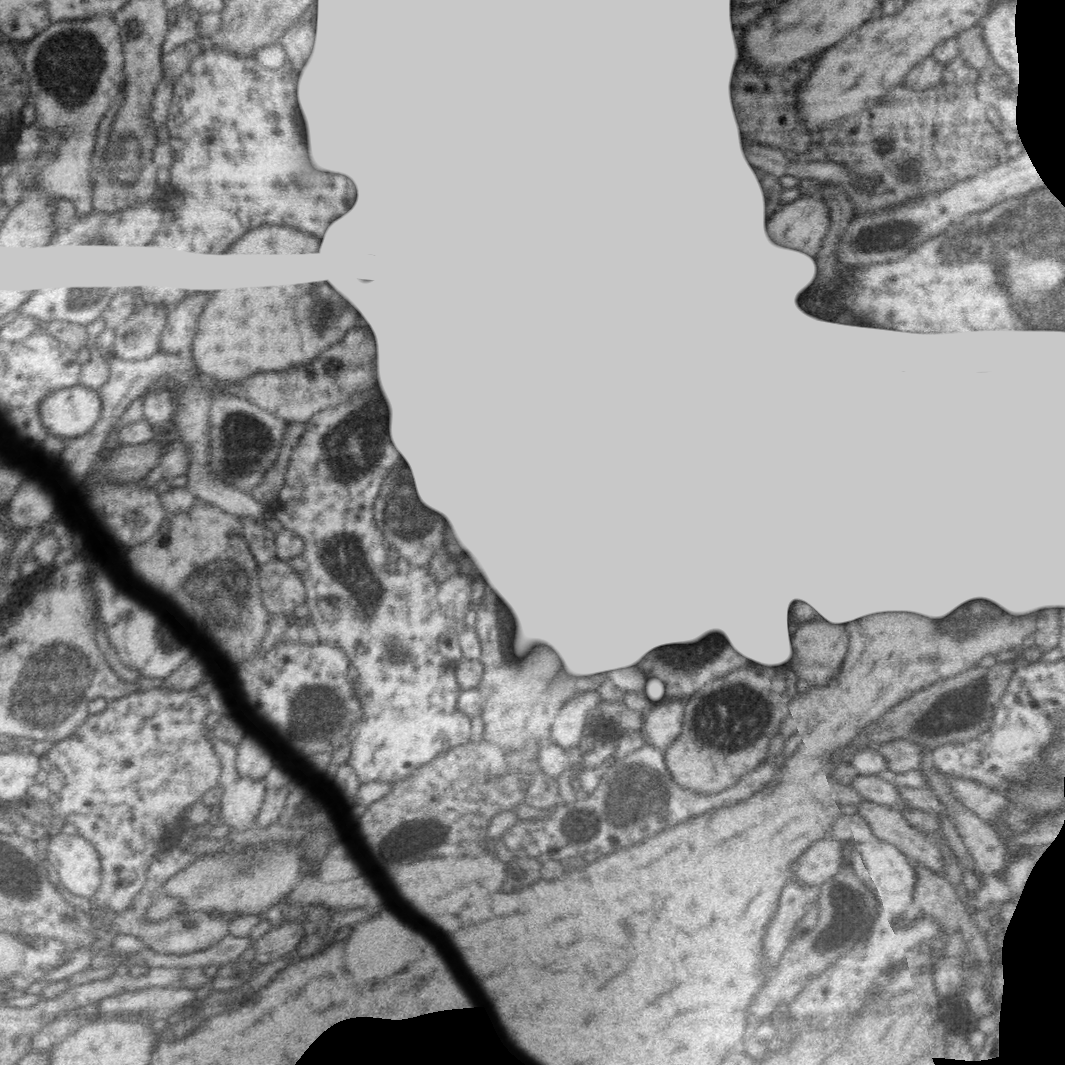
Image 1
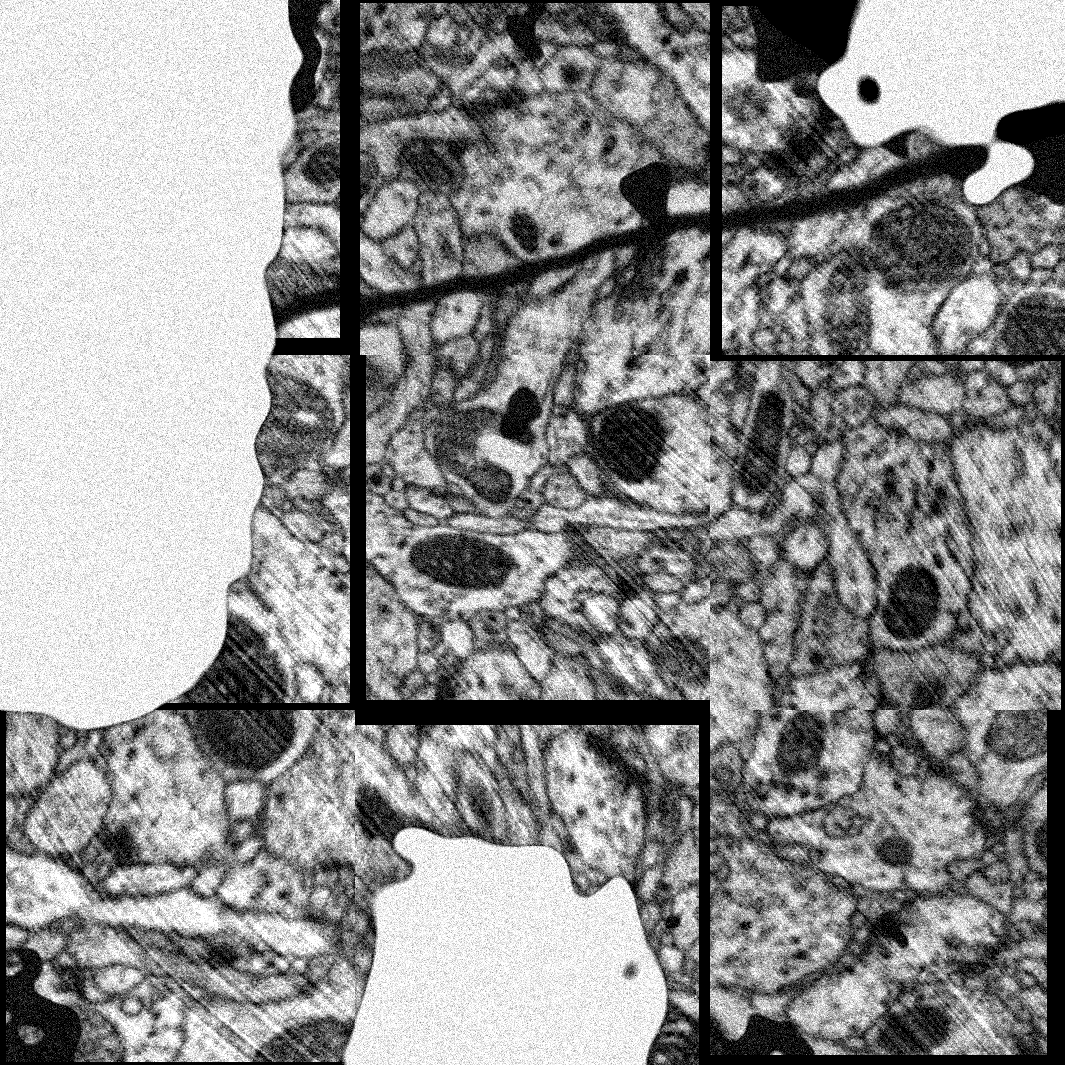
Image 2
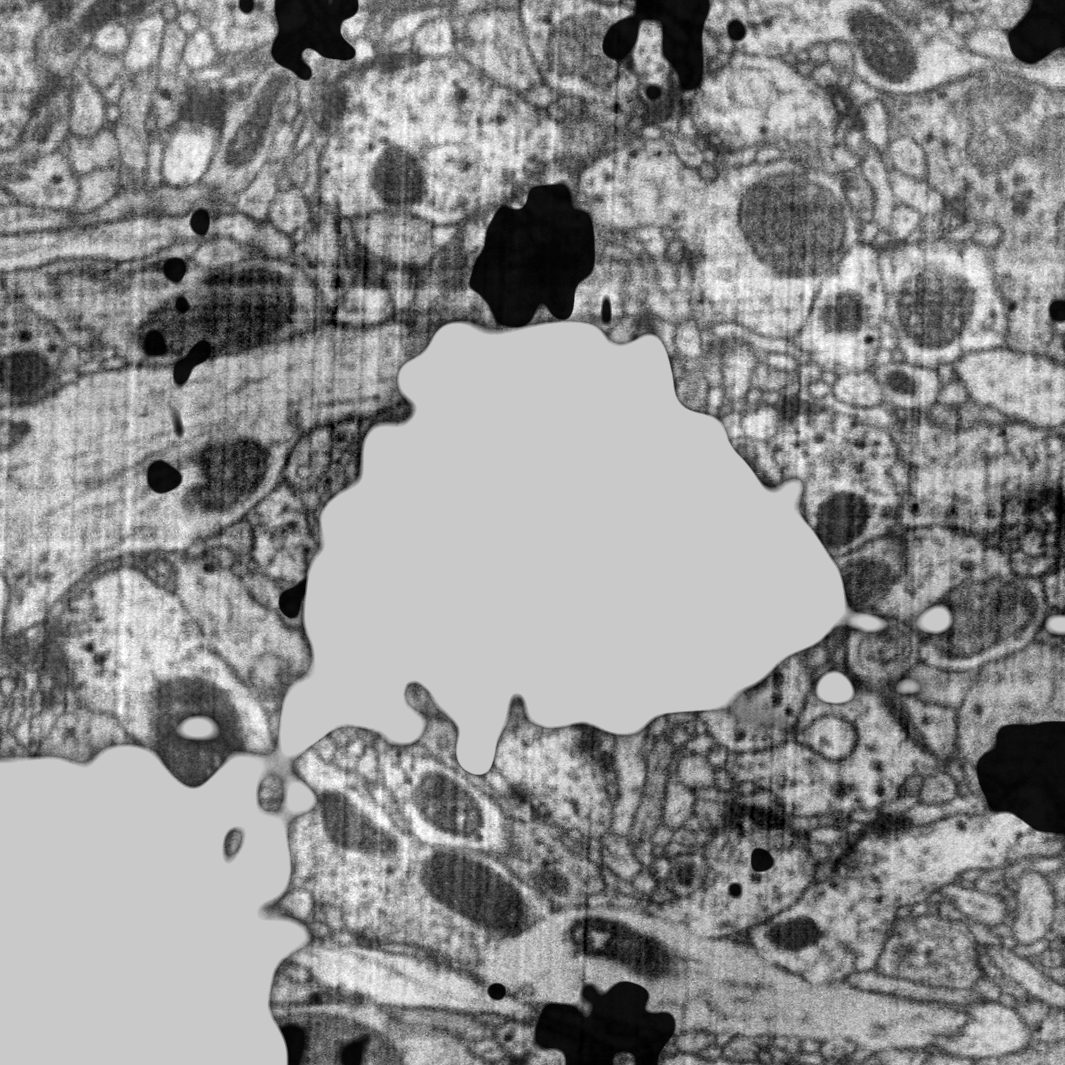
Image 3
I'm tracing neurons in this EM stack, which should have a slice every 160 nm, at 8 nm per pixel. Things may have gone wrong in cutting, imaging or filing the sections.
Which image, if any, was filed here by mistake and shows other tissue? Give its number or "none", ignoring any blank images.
none

